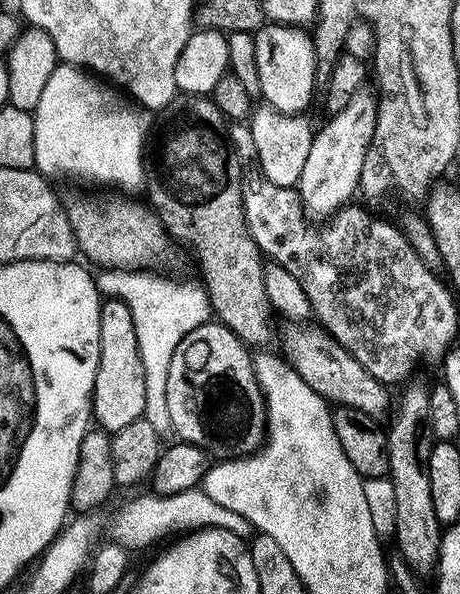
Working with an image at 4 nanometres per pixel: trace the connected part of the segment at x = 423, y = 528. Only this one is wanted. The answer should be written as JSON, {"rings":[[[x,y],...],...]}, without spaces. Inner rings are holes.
{"rings":[[[409,382],[403,388],[405,391],[401,393],[400,399],[398,395],[394,407],[396,416],[392,419],[392,427],[387,428],[387,477],[392,480],[394,487],[396,549],[412,571],[427,577],[435,572],[436,564],[440,562],[442,524],[434,514],[434,500],[430,493],[430,449],[434,440],[428,430],[429,388],[416,382]]]}

